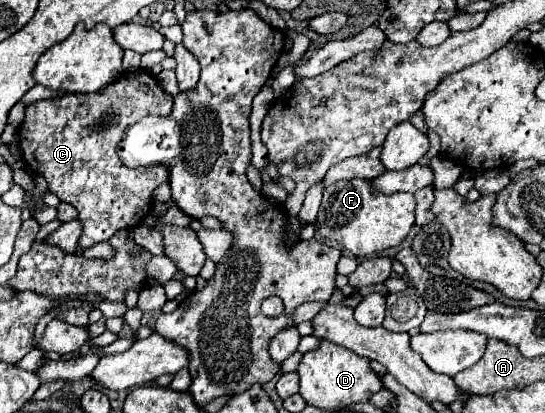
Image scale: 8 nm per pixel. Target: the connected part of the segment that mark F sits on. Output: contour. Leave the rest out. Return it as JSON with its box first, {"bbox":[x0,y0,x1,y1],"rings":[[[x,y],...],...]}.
{"bbox":[318,178,416,258],"rings":[[[364,178],[338,180],[324,188],[318,212],[320,234],[324,238],[336,240],[344,250],[352,252],[354,256],[360,258],[374,256],[382,250],[398,246],[406,238],[406,234],[414,226],[414,208],[416,208],[414,194],[402,192],[388,196],[378,192],[376,188],[372,190],[370,182]]]}

